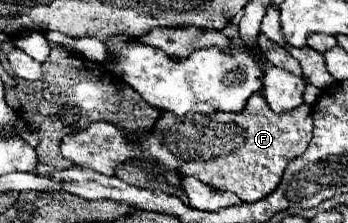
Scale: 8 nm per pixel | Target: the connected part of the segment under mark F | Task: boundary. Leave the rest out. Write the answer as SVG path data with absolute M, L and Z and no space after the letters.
M255 93L247 99L243 111L235 111L235 113L213 113L213 115L187 113L183 117L177 117L171 111L163 111L161 117L155 121L153 129L143 135L129 135L127 131L121 131L117 125L109 121L95 121L89 123L83 131L63 137L59 151L73 165L93 169L103 175L115 175L115 169L127 161L149 161L155 163L159 169L163 169L163 173L175 171L181 177L191 175L207 185L233 191L241 201L255 203L277 189L287 163L303 155L311 137L313 137L313 117L309 105L301 105L295 111L289 111L287 115L275 115L267 107L263 95Z

